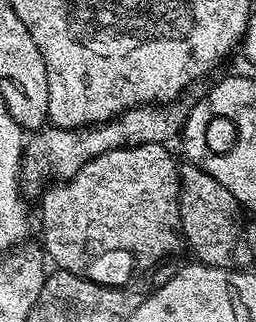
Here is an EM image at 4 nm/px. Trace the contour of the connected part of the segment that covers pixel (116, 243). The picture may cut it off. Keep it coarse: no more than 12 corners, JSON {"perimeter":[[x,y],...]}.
{"perimeter":[[166,144],[108,151],[39,199],[44,254],[125,287],[183,247]]}

